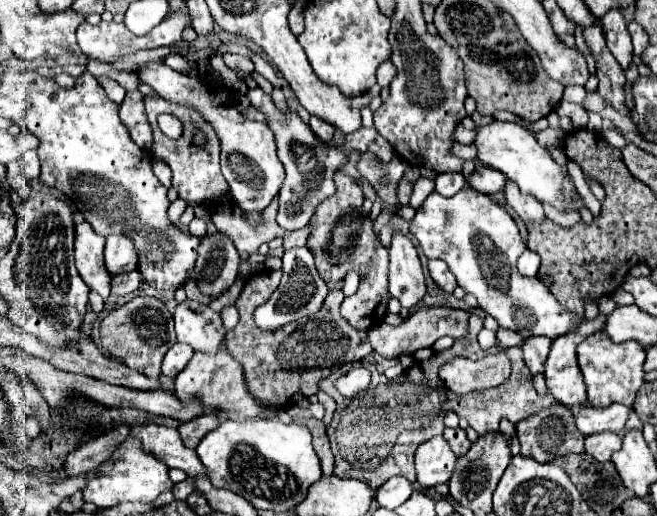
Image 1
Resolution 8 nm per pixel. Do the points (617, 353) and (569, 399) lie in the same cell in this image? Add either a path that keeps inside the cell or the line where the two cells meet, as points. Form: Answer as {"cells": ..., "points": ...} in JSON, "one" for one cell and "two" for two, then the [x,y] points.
{"cells":"two","points":[[587,404],[586,386],[578,365],[576,349],[587,336],[601,331]]}

